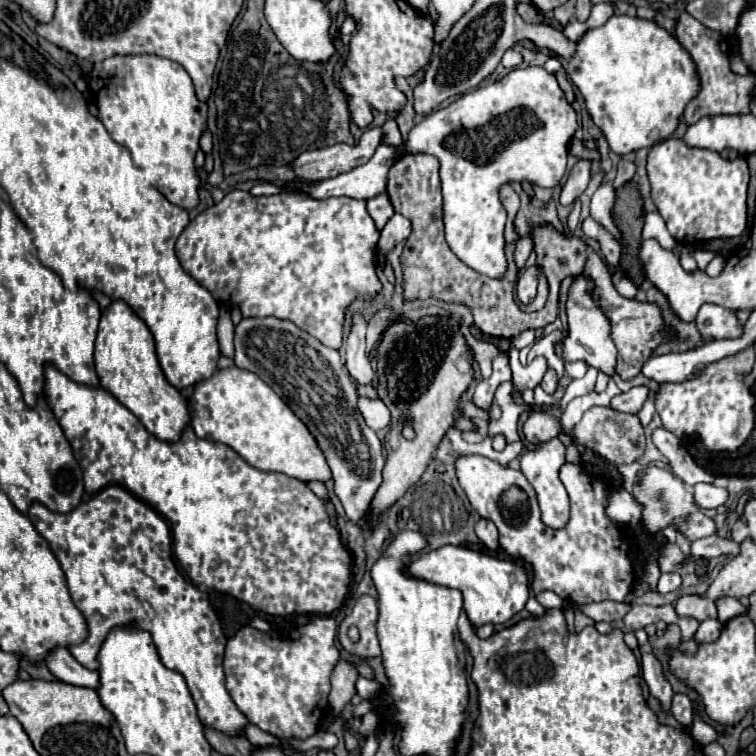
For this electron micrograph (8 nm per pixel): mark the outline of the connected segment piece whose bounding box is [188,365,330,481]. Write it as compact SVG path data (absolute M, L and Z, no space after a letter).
M236 365L218 369L212 377L196 383L188 409L190 425L198 437L226 443L256 469L286 473L300 481L330 479L330 467L306 425L252 371L238 369Z

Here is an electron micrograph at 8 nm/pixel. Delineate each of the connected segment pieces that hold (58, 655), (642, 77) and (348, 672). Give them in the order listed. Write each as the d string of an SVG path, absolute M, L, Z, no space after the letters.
M54 647L48 655L46 655L46 667L50 669L50 673L62 681L62 683L70 683L70 685L78 685L78 687L90 687L96 689L98 687L98 673L90 671L86 667L82 667L66 647Z
M612 15L602 27L588 29L576 43L576 53L570 59L566 73L582 93L592 121L600 127L610 149L618 155L652 147L656 141L660 143L668 139L674 133L686 105L700 93L696 63L678 39L656 21L630 15Z
M342 659L342 661L334 667L332 677L330 677L332 691L330 691L330 697L328 697L332 715L342 713L342 709L344 709L344 707L350 703L350 699L356 695L356 689L354 689L356 679L358 679L358 671L356 671L356 667L354 667L350 661L344 661L344 659Z

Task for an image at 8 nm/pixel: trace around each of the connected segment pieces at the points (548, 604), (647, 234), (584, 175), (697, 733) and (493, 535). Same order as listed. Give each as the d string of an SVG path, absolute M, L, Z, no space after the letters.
M542 591L542 593L536 595L536 599L538 599L538 603L544 605L546 609L556 609L556 607L560 605L560 603L558 603L558 595L552 593L552 591Z
M648 211L644 213L644 239L658 239L658 243L662 243L662 247L666 249L674 249L674 245L678 241L674 241L674 237L668 233L664 219L658 215L658 211Z
M580 159L572 169L570 169L570 175L562 187L562 193L560 193L560 203L562 205L572 205L580 193L588 187L590 183L590 161L584 161Z
M694 717L694 723L692 723L692 737L698 745L706 747L708 743L716 741L716 731L708 725L708 723L702 723L700 717Z
M480 519L476 523L476 535L478 539L490 549L490 551L496 551L498 549L498 529L492 521L488 519Z

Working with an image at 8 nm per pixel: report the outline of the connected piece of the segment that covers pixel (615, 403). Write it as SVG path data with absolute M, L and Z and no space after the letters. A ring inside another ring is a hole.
M634 387L628 393L622 393L622 399L612 399L612 409L636 415L640 411L642 403L646 401L646 397L648 397L646 387Z

